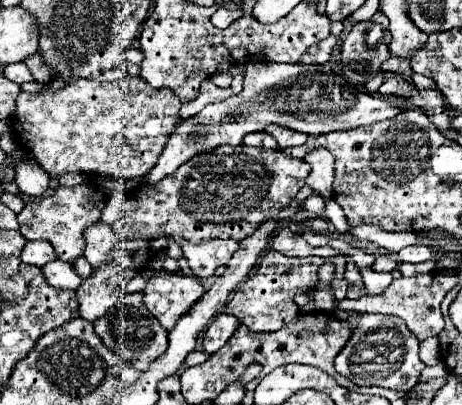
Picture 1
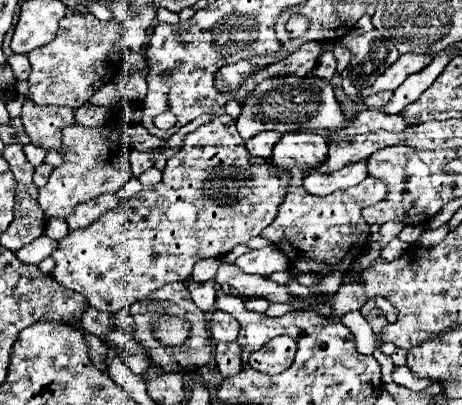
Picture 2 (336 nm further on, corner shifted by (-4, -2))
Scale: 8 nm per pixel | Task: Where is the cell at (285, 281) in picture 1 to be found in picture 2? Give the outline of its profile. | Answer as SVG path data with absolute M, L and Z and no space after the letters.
M278 336L250 356L250 366L264 374L280 374L292 364L294 354L296 354L294 340L288 336Z

